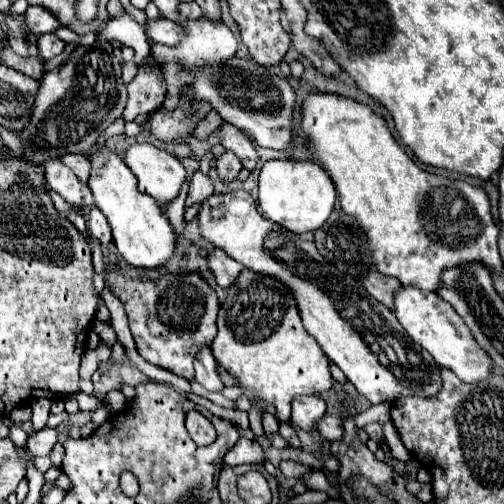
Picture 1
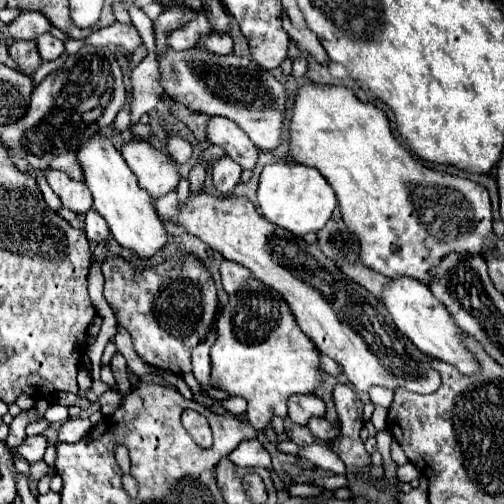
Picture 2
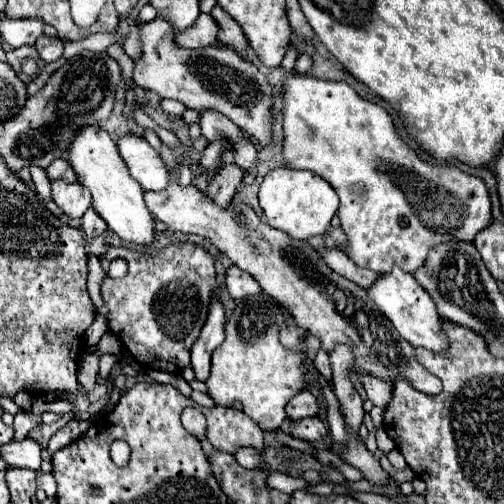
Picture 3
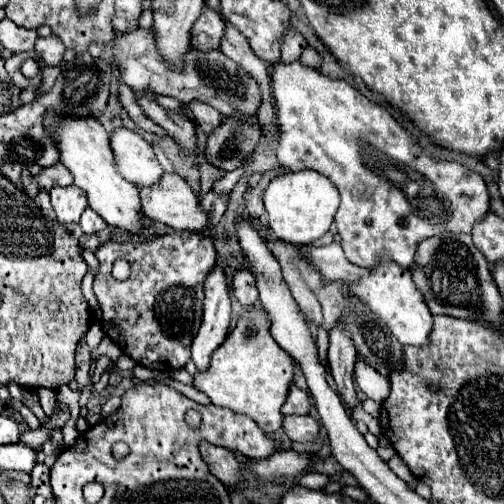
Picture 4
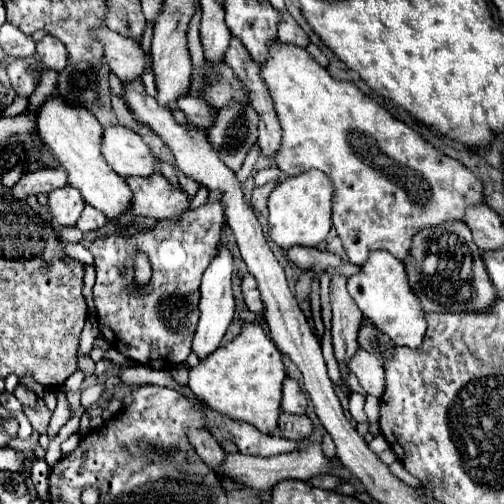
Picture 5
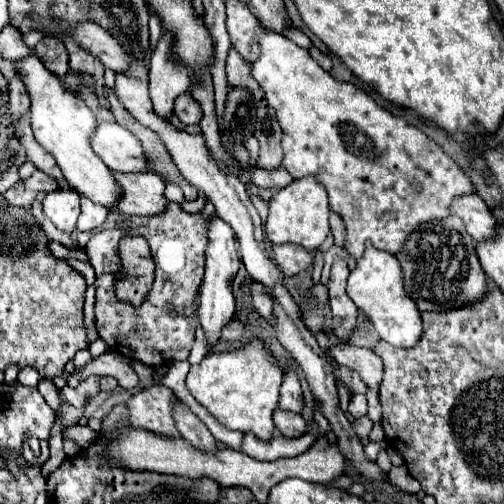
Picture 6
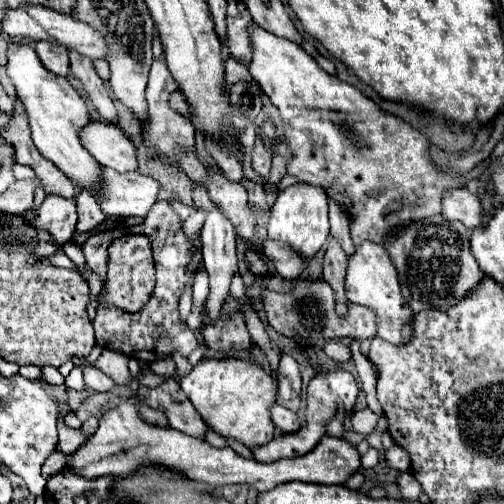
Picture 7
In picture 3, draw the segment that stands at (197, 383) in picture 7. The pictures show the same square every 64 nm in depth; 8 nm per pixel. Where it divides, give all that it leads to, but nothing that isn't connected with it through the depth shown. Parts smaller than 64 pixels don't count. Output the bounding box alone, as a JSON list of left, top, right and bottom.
[206,292,308,430]

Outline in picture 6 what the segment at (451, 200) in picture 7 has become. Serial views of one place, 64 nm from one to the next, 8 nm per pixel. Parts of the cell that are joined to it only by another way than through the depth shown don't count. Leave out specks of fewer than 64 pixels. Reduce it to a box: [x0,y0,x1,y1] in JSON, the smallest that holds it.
[452,194,496,240]

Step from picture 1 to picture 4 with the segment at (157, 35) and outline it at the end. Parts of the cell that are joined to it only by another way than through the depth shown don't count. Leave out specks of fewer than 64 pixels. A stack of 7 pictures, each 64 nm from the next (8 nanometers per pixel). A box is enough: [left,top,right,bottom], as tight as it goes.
[190,8,224,52]

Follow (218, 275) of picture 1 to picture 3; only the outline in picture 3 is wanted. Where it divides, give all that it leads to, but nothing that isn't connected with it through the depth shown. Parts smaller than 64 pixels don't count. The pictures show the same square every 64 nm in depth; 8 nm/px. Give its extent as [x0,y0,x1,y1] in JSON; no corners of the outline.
[226,266,260,298]

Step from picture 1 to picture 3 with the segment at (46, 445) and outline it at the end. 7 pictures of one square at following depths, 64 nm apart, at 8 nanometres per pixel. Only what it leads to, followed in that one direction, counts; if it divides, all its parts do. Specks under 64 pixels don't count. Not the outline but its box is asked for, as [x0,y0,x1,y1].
[2,438,40,468]

